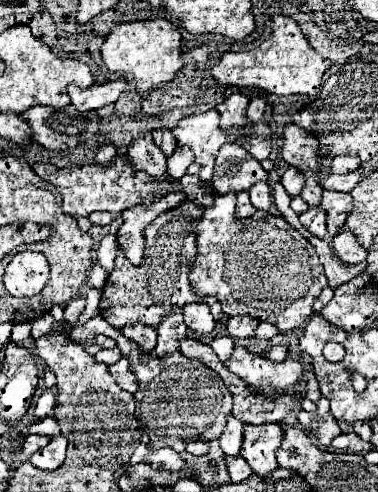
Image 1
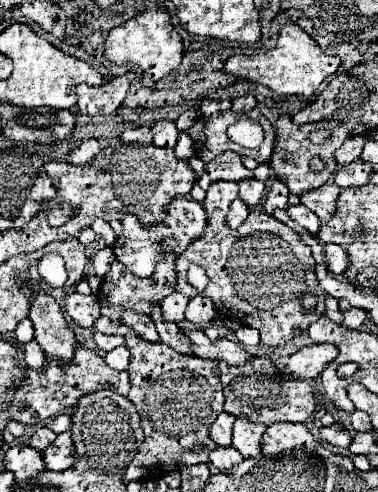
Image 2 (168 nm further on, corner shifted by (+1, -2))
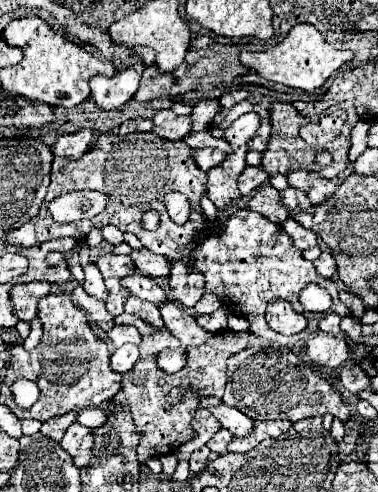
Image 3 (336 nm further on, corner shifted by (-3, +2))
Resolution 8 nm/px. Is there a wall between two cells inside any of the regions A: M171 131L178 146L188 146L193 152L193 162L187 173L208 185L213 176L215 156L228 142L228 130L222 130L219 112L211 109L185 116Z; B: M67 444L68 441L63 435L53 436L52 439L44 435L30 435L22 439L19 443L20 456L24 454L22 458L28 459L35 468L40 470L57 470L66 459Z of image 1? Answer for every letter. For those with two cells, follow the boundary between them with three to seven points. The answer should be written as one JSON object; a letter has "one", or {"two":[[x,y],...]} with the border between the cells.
{"A":"one","B":{"two":[[51,439],[46,445],[26,458]]}}

